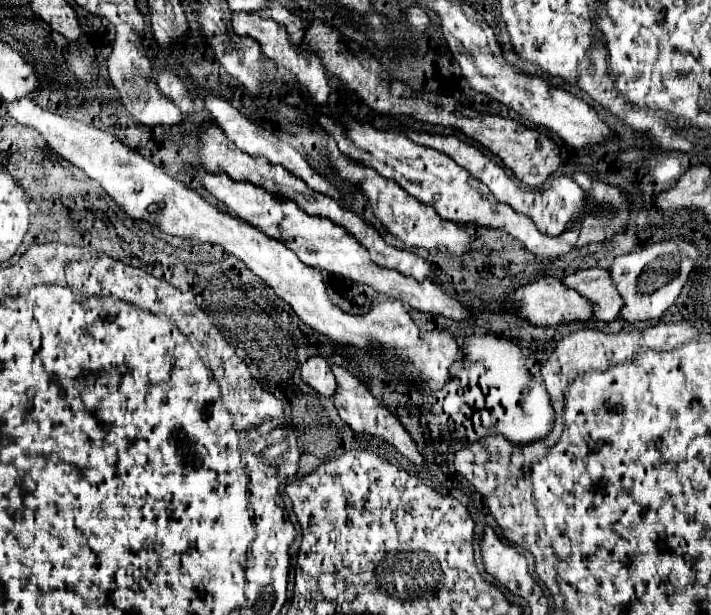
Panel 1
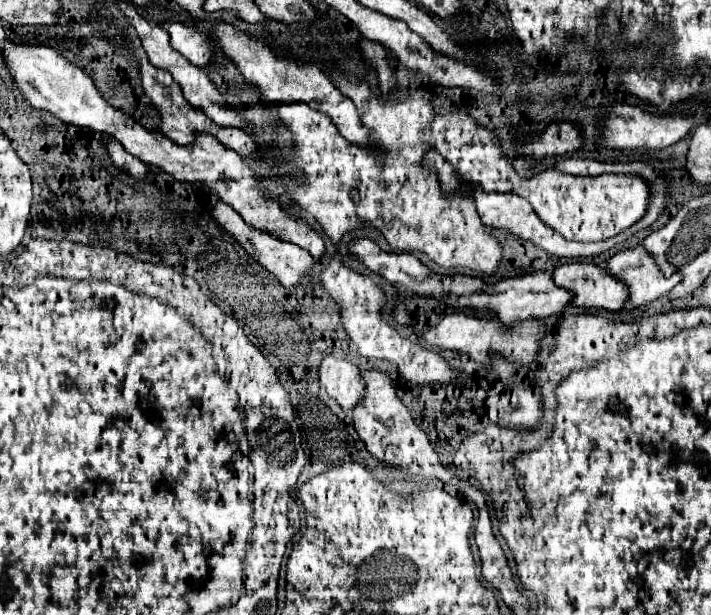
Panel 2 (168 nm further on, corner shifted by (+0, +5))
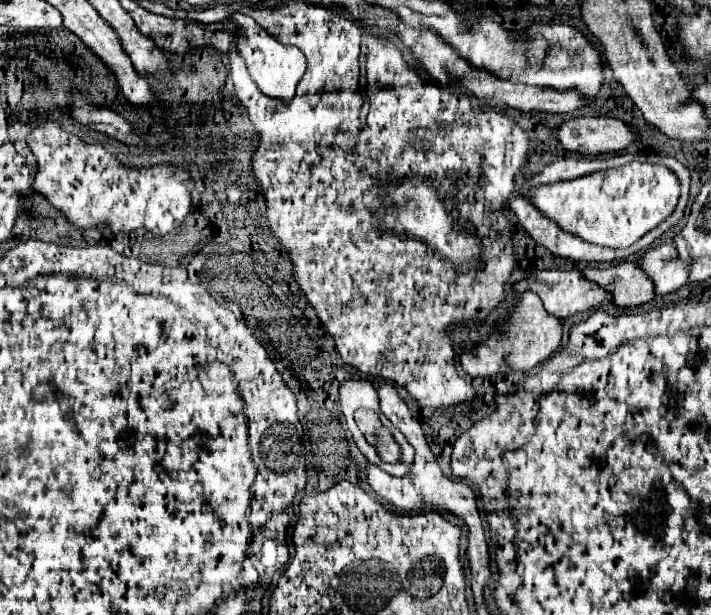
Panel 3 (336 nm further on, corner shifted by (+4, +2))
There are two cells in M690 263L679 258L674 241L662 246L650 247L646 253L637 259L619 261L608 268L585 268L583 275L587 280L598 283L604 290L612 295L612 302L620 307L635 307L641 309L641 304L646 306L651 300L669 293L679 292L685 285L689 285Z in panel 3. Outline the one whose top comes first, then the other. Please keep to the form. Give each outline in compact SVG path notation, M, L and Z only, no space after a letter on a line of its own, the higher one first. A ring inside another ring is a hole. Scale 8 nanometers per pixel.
M674 241L650 247L637 260L655 285L658 297L679 292L683 286L690 284L690 263L679 258Z
M629 259L624 261L619 261L618 264L614 266L609 266L608 268L585 268L583 275L587 280L591 282L598 283L604 290L612 295L612 302L616 306L620 307L635 307L636 309L641 309L643 307L641 304L646 306L653 300L656 296L655 285L648 277L648 274L640 266L640 262L637 259Z

